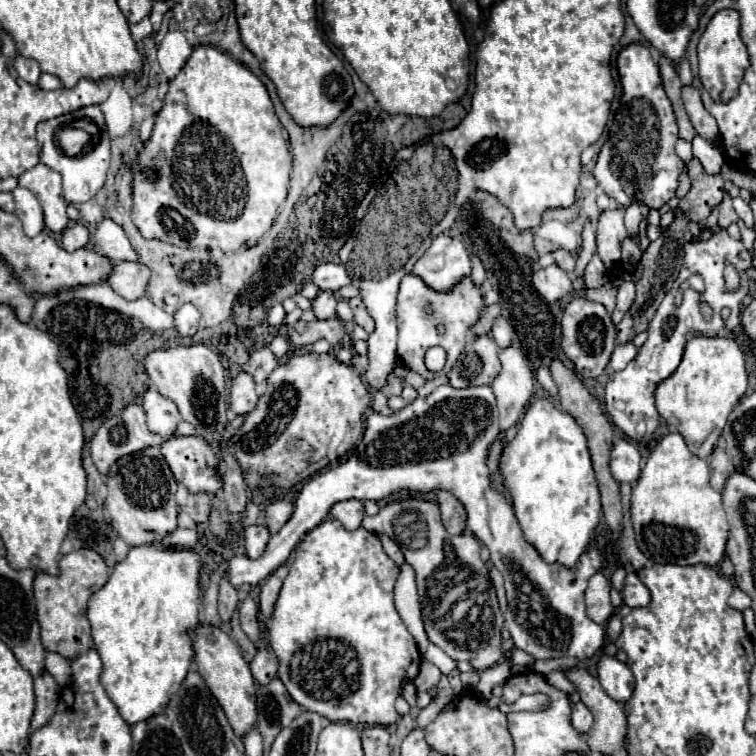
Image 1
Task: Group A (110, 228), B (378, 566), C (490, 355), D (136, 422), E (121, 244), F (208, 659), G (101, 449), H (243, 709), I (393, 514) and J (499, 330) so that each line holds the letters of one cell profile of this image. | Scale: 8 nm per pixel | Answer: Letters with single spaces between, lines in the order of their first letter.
A E
B
C
D G
F H
I
J

